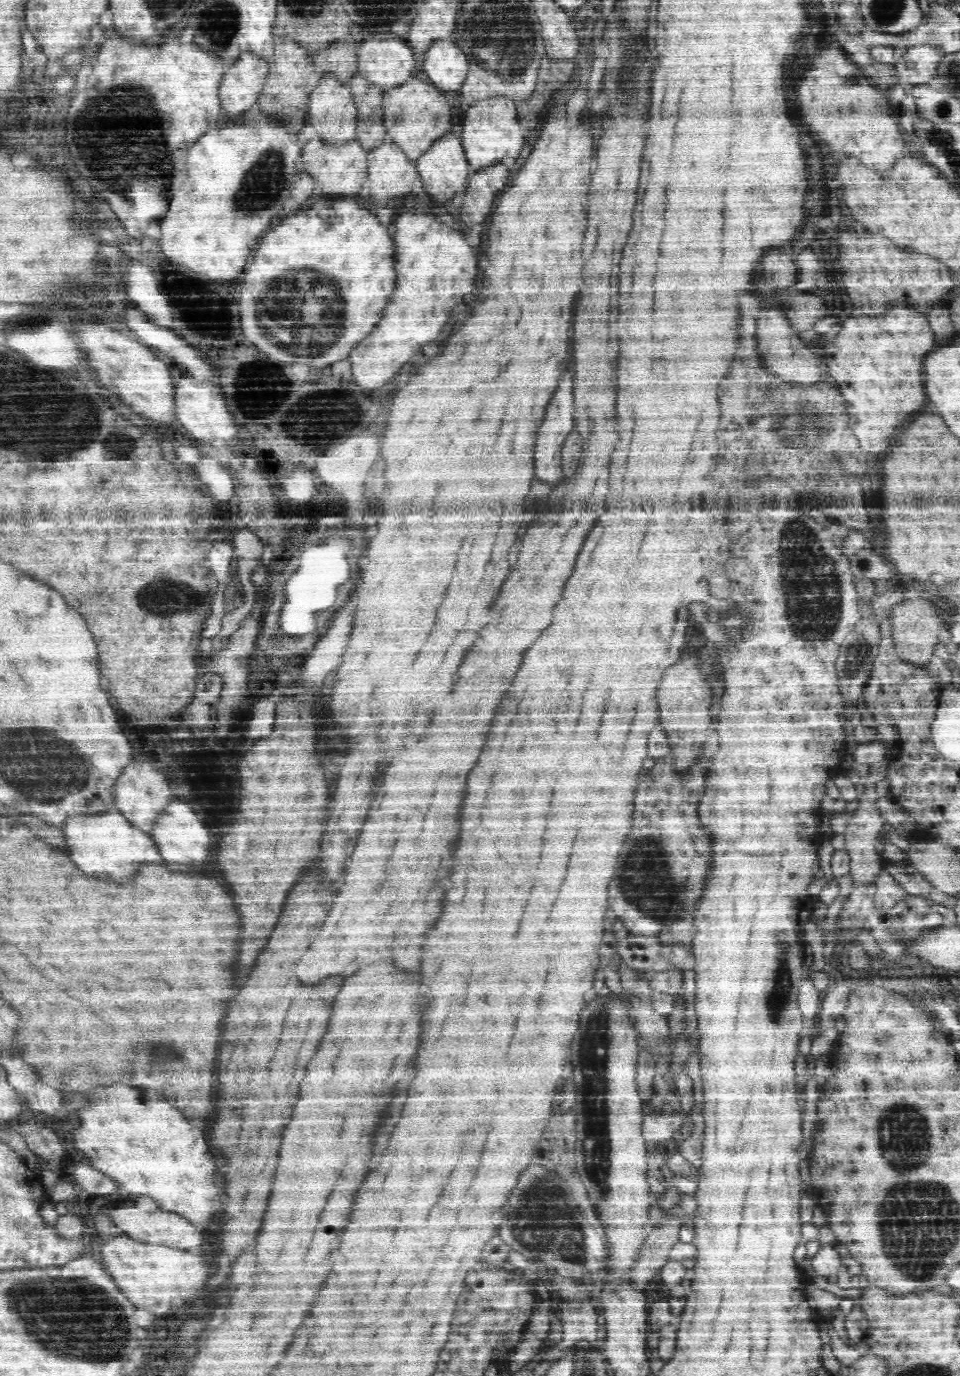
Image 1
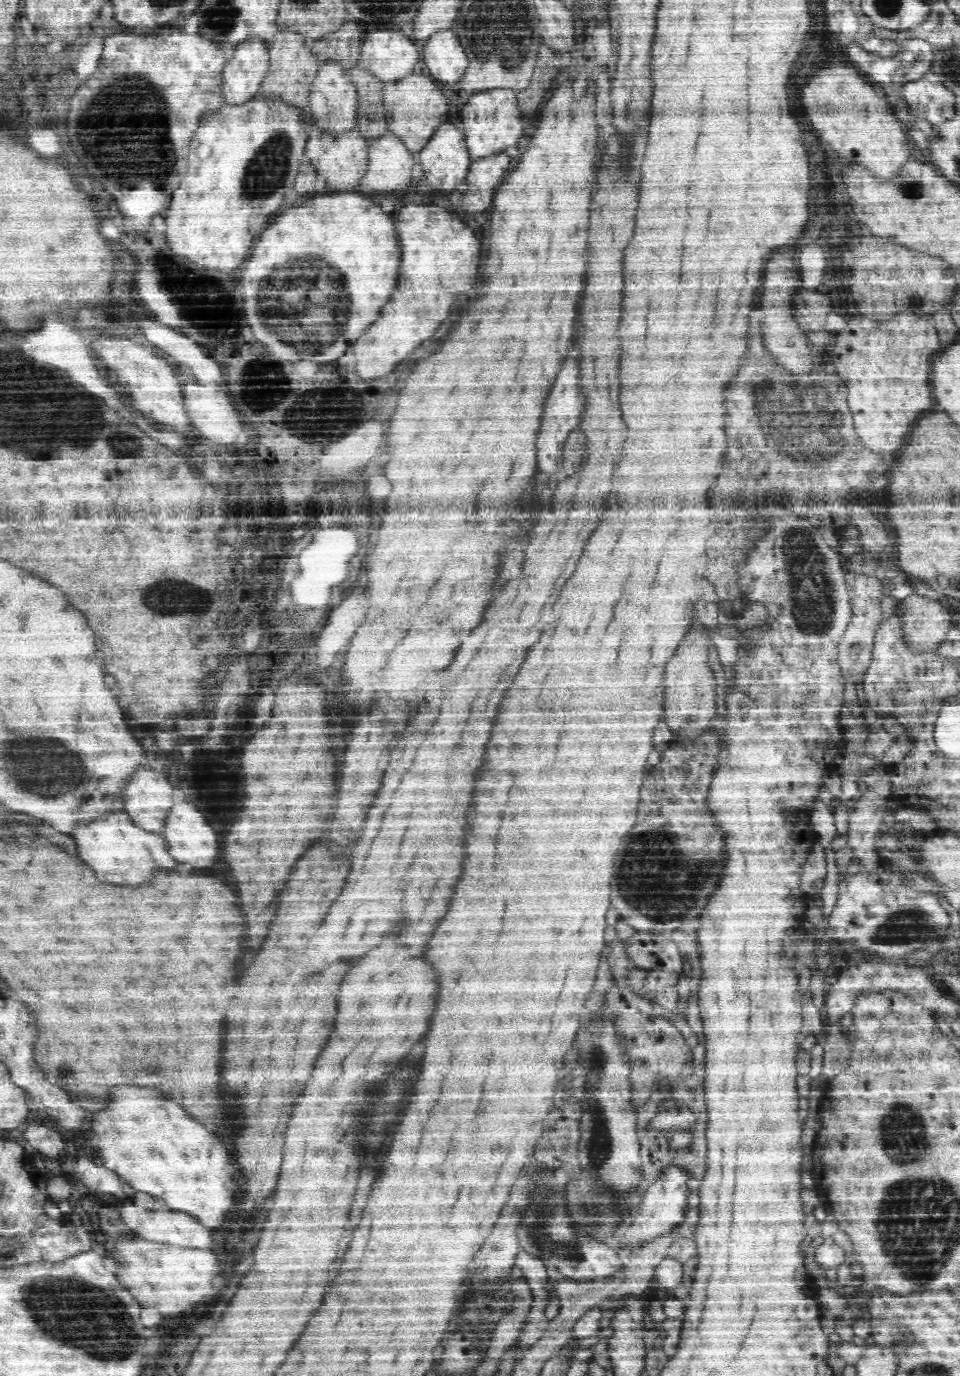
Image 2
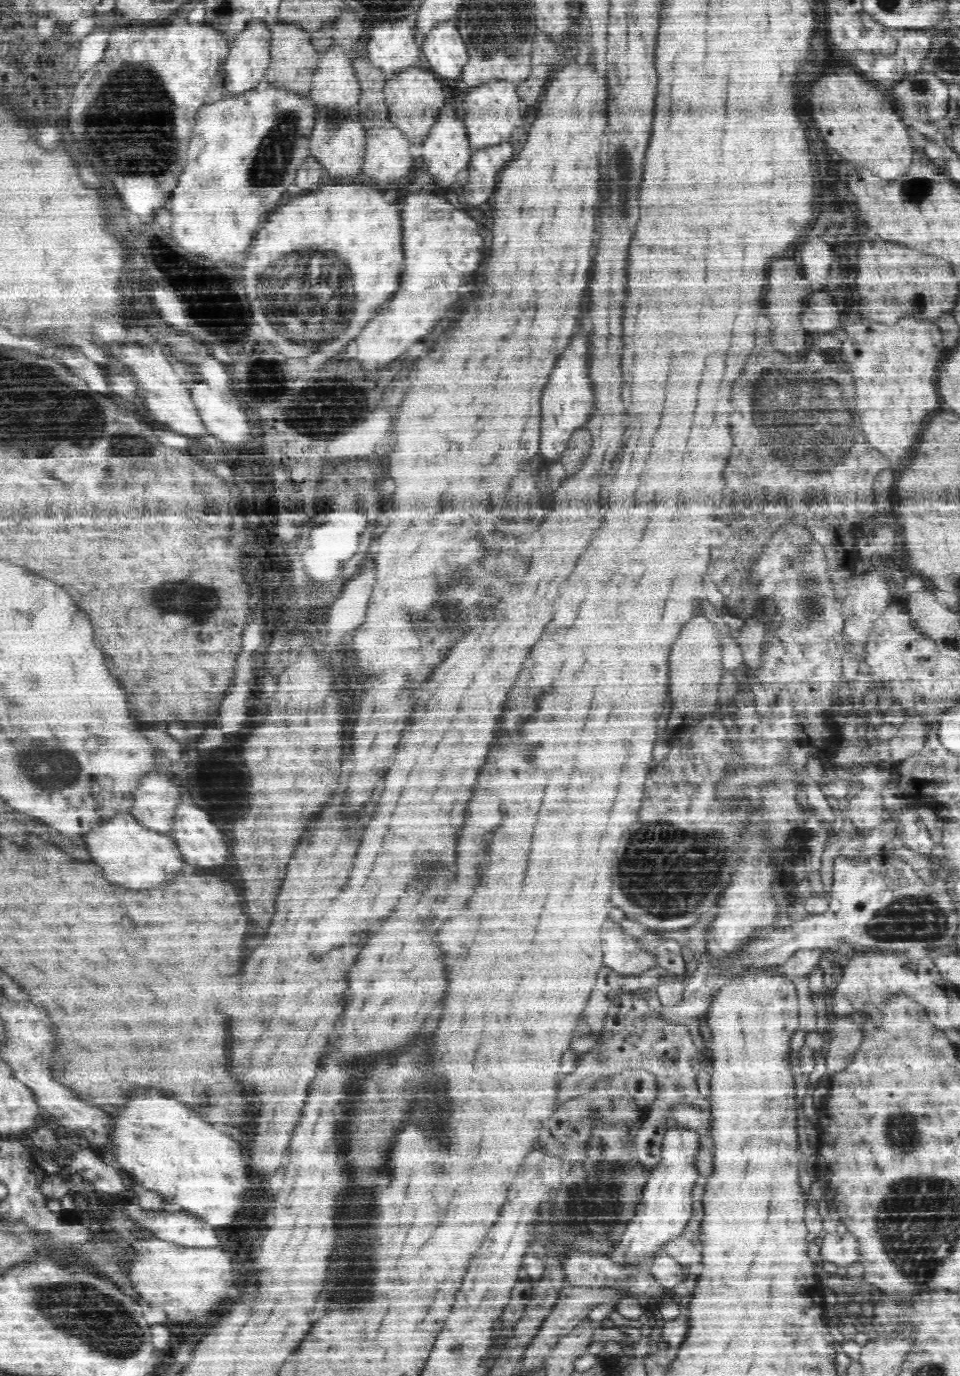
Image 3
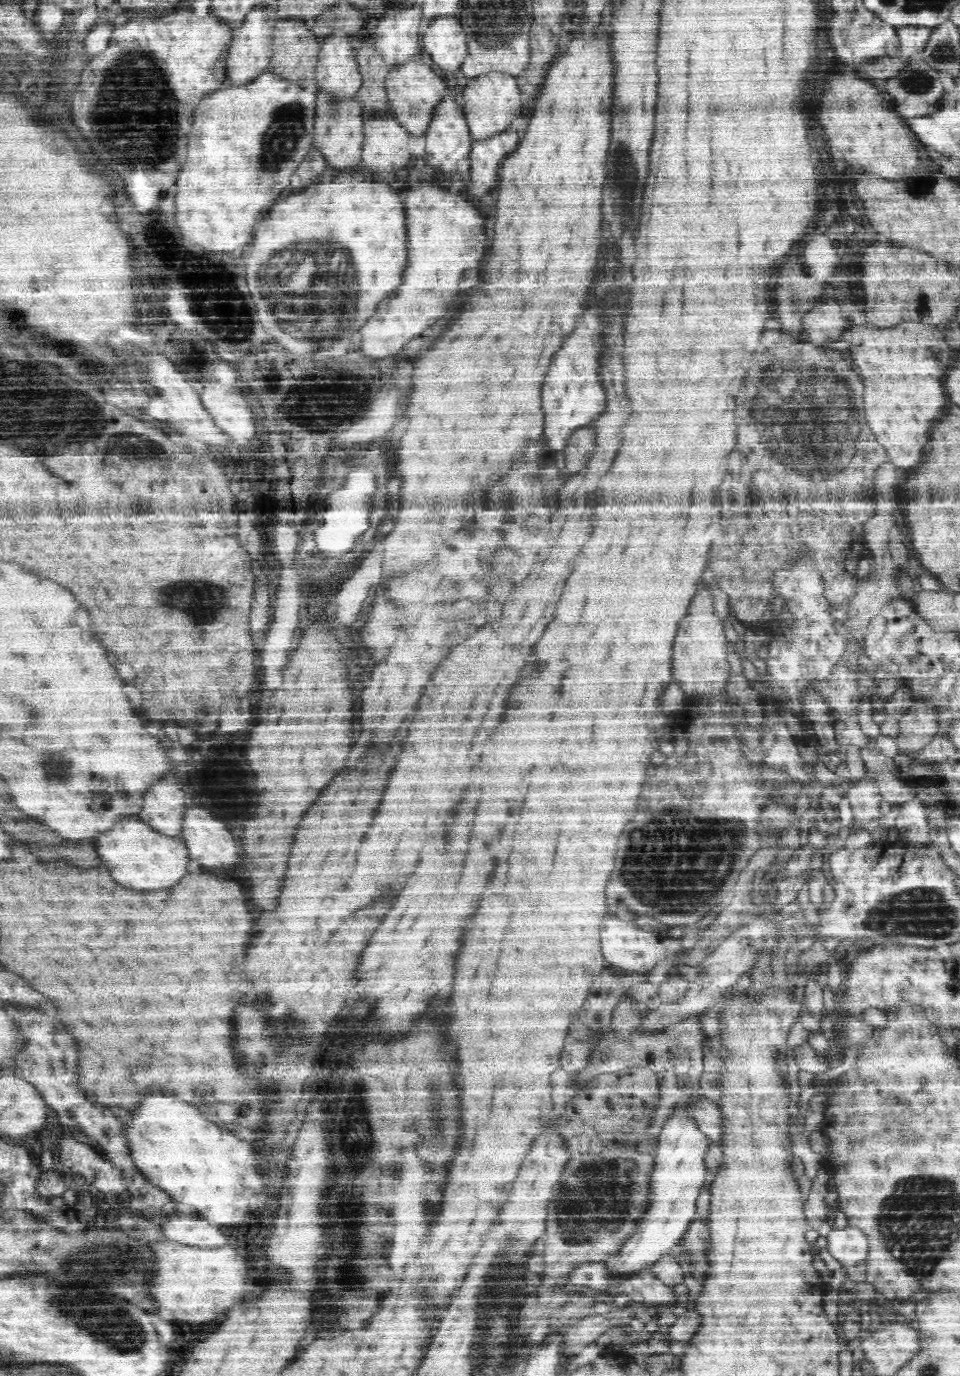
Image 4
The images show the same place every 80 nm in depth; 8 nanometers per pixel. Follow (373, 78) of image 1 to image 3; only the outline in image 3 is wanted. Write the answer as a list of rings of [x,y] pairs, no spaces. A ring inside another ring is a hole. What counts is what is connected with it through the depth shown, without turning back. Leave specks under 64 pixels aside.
[[[416,14],[386,20],[372,31],[367,43],[367,55],[375,66],[381,66],[387,78],[399,69],[418,61],[420,39],[417,35]]]

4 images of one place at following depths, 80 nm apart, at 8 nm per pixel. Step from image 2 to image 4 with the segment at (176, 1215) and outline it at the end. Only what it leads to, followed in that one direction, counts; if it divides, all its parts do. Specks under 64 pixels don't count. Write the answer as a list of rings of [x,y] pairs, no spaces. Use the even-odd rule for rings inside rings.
[[[174,1216],[168,1224],[162,1226],[170,1240],[178,1240],[182,1244],[192,1246],[224,1246],[226,1236],[218,1226],[212,1226],[206,1218],[194,1216]]]

